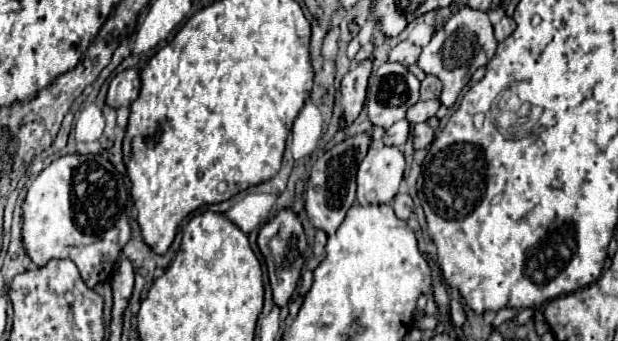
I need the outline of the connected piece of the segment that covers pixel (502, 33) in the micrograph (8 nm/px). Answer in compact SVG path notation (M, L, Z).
M502 17L496 25L494 25L494 35L498 41L504 41L512 31L516 29L516 23L512 17Z

